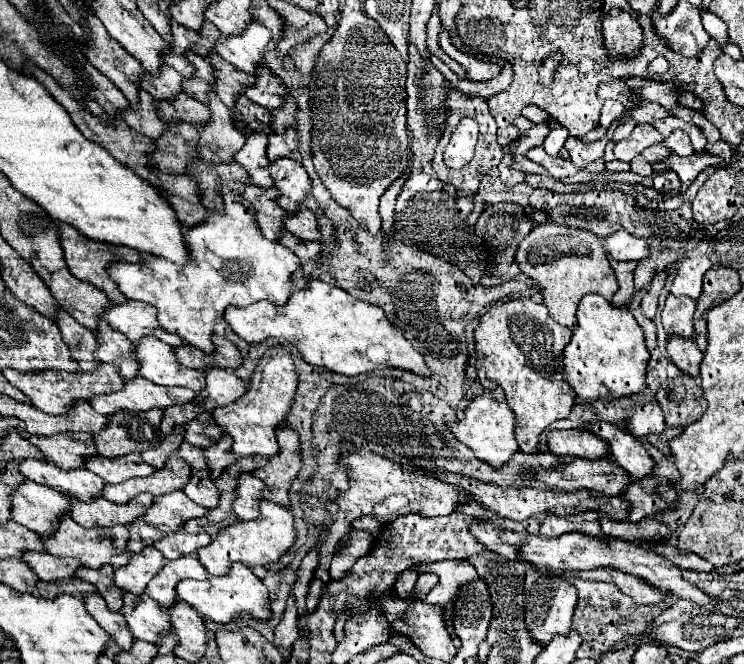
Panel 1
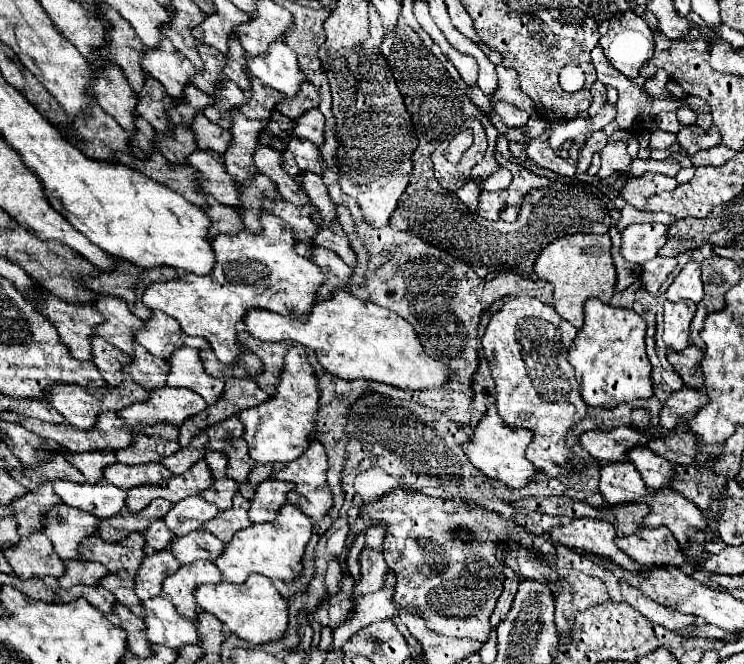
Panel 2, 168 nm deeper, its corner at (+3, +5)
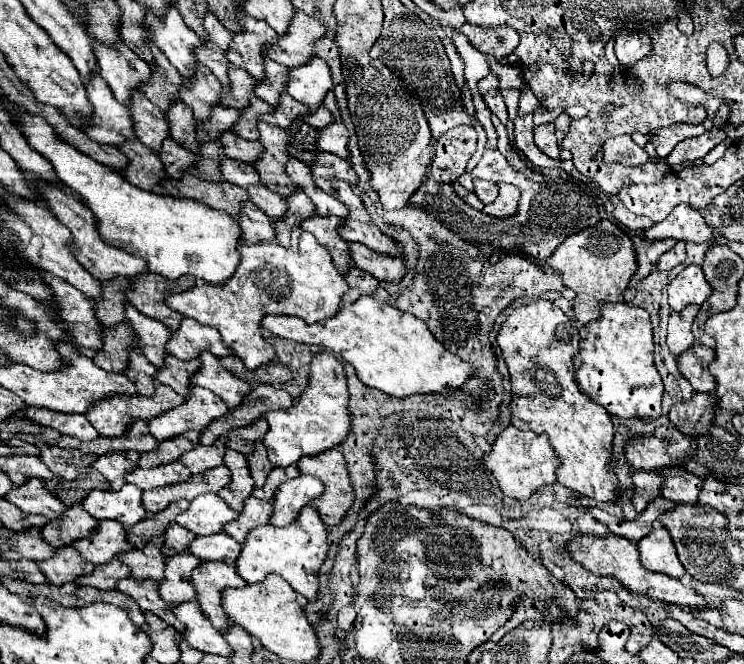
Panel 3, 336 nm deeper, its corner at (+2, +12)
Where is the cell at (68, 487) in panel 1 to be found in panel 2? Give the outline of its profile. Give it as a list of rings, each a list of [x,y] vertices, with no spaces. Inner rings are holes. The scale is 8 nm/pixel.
[[[55,479],[53,491],[71,507],[79,507],[95,517],[111,517],[123,509],[125,491],[99,479],[97,483],[71,483],[65,479]]]

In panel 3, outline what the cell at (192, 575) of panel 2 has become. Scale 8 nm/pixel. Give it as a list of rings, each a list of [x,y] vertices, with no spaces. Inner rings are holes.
[[[204,562],[192,572],[192,584],[200,592],[200,608],[208,614],[212,624],[224,634],[230,628],[228,614],[222,610],[220,594],[224,588],[242,588],[246,582],[238,576],[236,568],[226,562]]]

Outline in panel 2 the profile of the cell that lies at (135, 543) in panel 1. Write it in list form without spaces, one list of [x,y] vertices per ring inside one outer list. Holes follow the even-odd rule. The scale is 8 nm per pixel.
[[[157,519],[143,531],[143,537],[145,537],[143,551],[145,551],[145,555],[151,555],[151,553],[167,547],[175,535],[171,531],[167,531],[167,527],[163,527],[161,519]]]

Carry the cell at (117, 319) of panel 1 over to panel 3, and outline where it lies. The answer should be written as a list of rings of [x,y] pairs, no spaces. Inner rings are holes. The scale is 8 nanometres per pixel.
[[[190,318],[182,320],[180,330],[172,334],[172,340],[168,340],[166,350],[180,360],[198,358],[202,352],[212,352],[218,358],[232,356],[232,348],[228,344],[224,344],[224,340],[216,328],[202,326]]]

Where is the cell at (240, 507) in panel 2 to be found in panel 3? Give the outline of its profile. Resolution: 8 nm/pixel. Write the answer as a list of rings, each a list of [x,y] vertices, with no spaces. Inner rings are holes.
[[[250,496],[244,504],[240,518],[234,520],[232,524],[228,524],[228,528],[224,528],[224,532],[242,544],[246,540],[248,532],[254,530],[256,526],[268,524],[270,516],[272,516],[272,504],[268,504],[266,500],[258,500],[258,498]]]

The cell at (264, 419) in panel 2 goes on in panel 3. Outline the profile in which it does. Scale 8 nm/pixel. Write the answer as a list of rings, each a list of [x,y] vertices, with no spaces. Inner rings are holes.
[[[316,354],[310,364],[310,384],[298,398],[298,404],[294,404],[290,410],[270,412],[266,420],[270,430],[264,436],[264,446],[268,448],[270,462],[278,468],[288,468],[302,456],[316,456],[342,444],[352,430],[344,366],[336,360],[334,354]]]

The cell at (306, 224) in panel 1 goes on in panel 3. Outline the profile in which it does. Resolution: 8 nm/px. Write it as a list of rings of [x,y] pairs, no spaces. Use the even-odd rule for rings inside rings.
[[[350,242],[350,248],[352,248],[352,260],[356,260],[356,268],[370,272],[380,282],[384,282],[384,280],[390,284],[402,282],[406,270],[404,270],[404,262],[400,258],[376,254],[358,242]]]

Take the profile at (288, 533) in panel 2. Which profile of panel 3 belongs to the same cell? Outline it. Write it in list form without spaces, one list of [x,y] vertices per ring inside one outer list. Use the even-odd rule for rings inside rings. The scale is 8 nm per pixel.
[[[314,506],[304,508],[304,512],[300,512],[300,520],[288,528],[276,528],[272,524],[254,528],[242,544],[240,560],[236,560],[236,572],[248,584],[258,584],[268,574],[280,574],[298,594],[310,602],[318,600],[318,574],[328,554],[326,530],[328,528]]]

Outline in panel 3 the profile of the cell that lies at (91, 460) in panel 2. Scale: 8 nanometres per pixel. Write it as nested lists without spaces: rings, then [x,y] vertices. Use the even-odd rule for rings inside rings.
[[[114,452],[114,454],[104,454],[100,456],[92,468],[96,468],[114,490],[120,490],[120,486],[126,484],[124,476],[130,474],[140,462],[138,452]]]

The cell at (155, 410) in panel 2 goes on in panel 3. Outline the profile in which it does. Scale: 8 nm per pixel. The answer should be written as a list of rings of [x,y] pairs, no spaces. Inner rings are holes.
[[[192,386],[192,394],[186,400],[184,408],[174,408],[172,412],[166,412],[148,424],[152,428],[152,434],[164,442],[188,430],[204,430],[210,426],[210,422],[226,416],[228,412],[230,408],[220,396],[206,388]]]

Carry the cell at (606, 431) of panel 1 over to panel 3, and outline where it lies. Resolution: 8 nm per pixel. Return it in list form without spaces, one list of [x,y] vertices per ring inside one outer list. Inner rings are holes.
[[[664,468],[662,496],[676,504],[698,504],[698,494],[702,490],[702,480],[684,468]]]

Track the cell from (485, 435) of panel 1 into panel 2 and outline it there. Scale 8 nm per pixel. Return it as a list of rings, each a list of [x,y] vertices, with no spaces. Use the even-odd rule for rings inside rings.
[[[491,405],[487,409],[487,413],[481,417],[481,421],[477,423],[473,437],[469,437],[469,441],[465,441],[461,447],[463,447],[465,455],[469,457],[469,461],[487,477],[499,479],[509,487],[525,487],[535,473],[535,467],[531,467],[531,463],[525,457],[525,449],[527,449],[529,441],[531,441],[531,431],[521,429],[521,427],[517,427],[517,429],[509,427],[499,417],[497,407]]]

